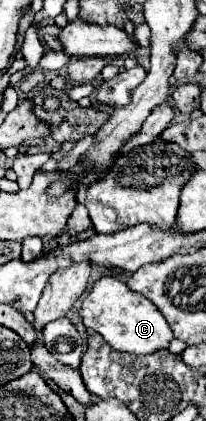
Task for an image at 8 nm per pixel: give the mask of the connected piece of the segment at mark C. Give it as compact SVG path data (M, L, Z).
M101 277L93 285L91 293L87 293L87 297L81 303L79 315L87 329L97 331L105 339L105 343L109 343L117 351L147 355L159 349L167 349L173 339L171 327L165 321L163 313L155 309L155 305L151 305L147 297L131 291L125 283L121 283L115 277Z

